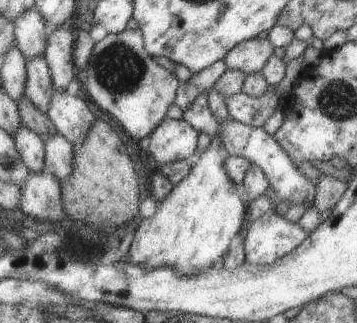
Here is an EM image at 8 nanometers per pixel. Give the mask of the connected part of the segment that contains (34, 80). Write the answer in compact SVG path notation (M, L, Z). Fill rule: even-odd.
M42 56L25 61L25 96L41 111L47 114L49 100L55 88L51 84L48 66Z

